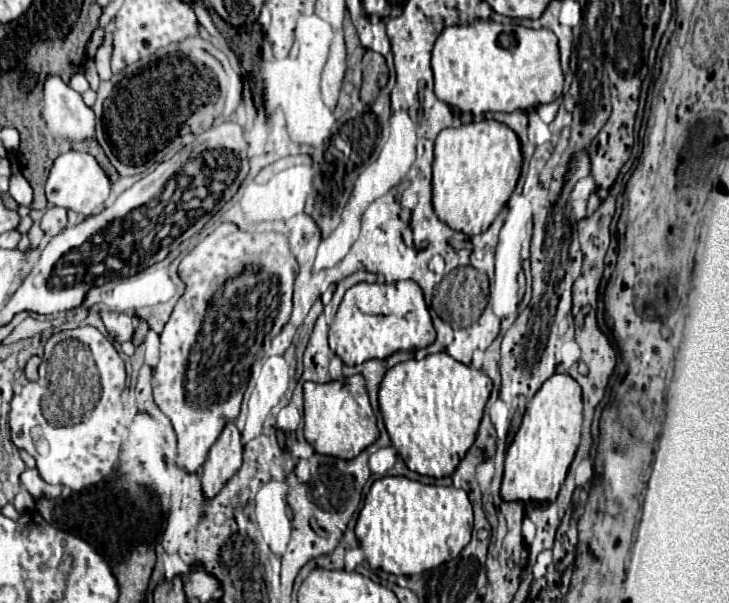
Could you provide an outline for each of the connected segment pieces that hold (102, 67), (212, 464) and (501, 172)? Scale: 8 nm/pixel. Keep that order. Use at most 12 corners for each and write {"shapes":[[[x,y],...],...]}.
{"shapes":[[[112,27],[94,57],[100,79],[112,77]],[[230,421],[202,467],[214,497],[242,465],[242,435]],[[494,119],[440,131],[434,211],[466,235],[490,227],[522,169]]]}

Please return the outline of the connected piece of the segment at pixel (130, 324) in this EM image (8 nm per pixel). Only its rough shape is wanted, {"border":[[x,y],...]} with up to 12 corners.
{"border":[[104,311],[102,321],[114,341],[124,343],[134,335],[130,315]]}

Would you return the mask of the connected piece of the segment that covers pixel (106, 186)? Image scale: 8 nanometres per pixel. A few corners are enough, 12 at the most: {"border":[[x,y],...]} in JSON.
{"border":[[66,151],[50,167],[46,199],[94,215],[110,181],[90,153]]}

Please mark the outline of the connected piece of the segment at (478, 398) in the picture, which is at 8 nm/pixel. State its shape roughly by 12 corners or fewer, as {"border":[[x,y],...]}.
{"border":[[446,353],[390,367],[378,401],[410,471],[452,475],[492,391]]}

